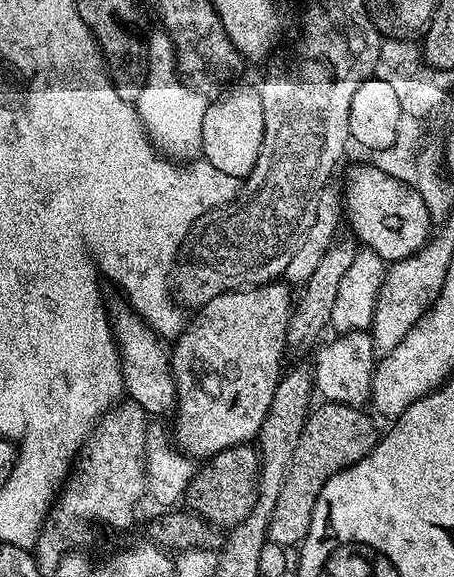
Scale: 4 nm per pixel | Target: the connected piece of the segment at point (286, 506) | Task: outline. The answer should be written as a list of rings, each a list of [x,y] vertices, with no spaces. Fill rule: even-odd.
[[[336,401],[319,403],[312,408],[301,431],[301,439],[297,439],[293,447],[293,459],[289,459],[289,471],[285,471],[281,495],[277,495],[277,504],[269,515],[268,542],[284,547],[302,545],[309,523],[313,523],[313,507],[317,503],[317,495],[321,495],[321,487],[325,487],[333,475],[356,465],[375,450],[381,433],[371,422],[372,414],[363,411],[353,405],[338,405]]]

